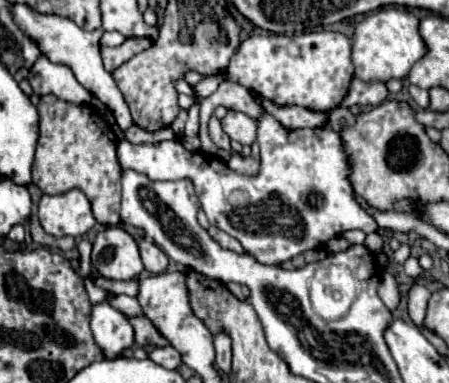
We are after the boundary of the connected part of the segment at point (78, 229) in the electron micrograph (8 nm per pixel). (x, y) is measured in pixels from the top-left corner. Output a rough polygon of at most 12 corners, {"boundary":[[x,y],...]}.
{"boundary":[[80,189],[42,195],[38,217],[54,237],[82,237],[96,225]]}

